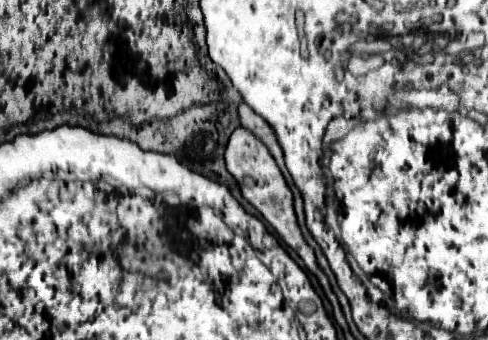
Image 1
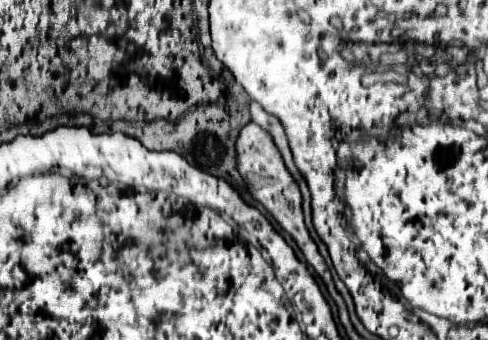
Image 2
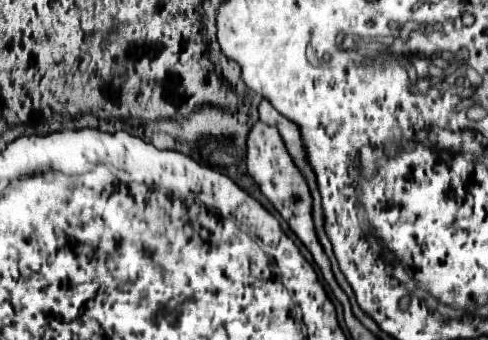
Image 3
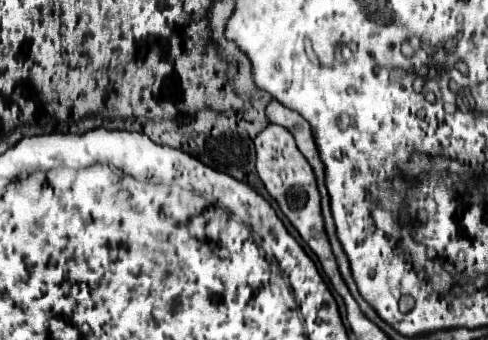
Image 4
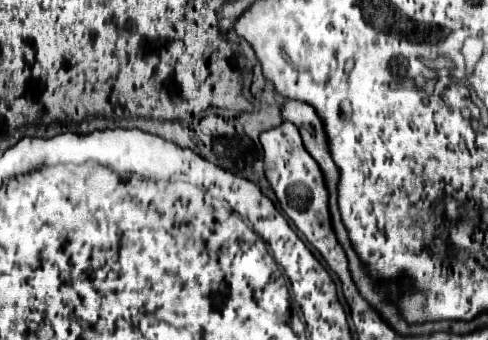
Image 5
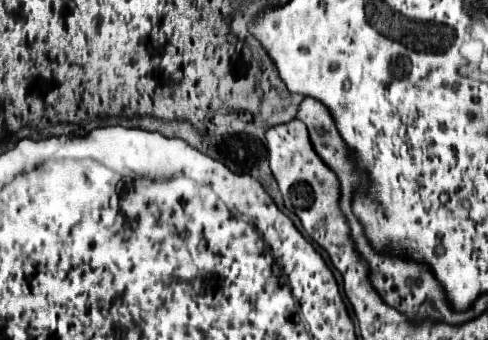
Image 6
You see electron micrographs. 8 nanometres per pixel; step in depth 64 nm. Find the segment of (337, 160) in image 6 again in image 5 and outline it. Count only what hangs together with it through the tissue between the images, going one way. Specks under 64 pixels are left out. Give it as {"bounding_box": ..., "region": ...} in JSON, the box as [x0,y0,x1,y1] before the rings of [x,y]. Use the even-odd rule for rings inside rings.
{"bounding_box":[282,100,340,178],"region":[[[290,100],[282,106],[282,116],[286,122],[292,122],[300,128],[302,140],[306,150],[312,154],[312,158],[320,164],[320,168],[324,170],[326,178],[340,178],[340,172],[336,170],[338,166],[332,164],[332,156],[330,156],[330,146],[328,138],[326,138],[326,130],[324,124],[320,120],[320,116],[316,114],[316,110],[310,104],[302,104],[296,100]]]}

